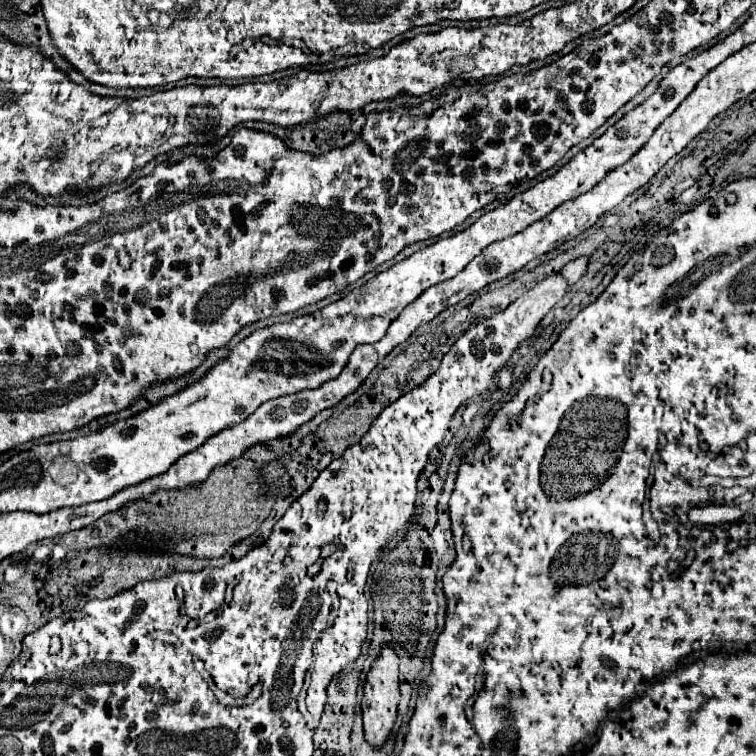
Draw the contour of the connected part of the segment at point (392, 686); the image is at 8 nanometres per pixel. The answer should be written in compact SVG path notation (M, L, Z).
M383 646L379 652L379 658L371 664L367 676L365 676L365 686L363 686L363 700L361 700L361 710L363 710L363 724L365 724L365 740L371 746L383 746L387 740L395 716L397 716L397 704L399 704L399 678L397 678L397 666L399 658L391 646Z

